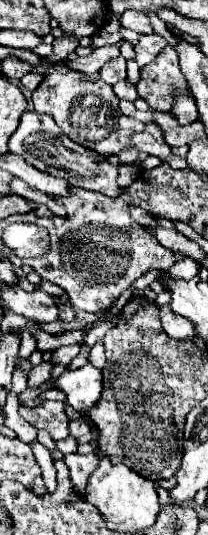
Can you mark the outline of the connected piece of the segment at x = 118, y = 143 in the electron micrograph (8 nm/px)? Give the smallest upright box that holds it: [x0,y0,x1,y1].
[32,70,190,170]

